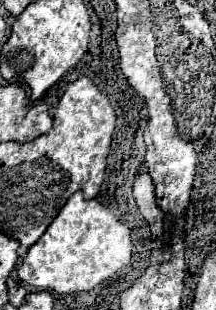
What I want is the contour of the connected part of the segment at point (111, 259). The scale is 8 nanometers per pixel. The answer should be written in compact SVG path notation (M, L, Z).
M78 191L62 207L60 215L56 215L42 239L38 239L38 243L34 243L34 247L28 249L26 259L18 267L18 277L20 281L40 291L90 291L108 277L112 277L118 269L128 265L130 253L130 229L124 223L120 223L114 217L114 213L100 201L86 201L82 197L82 191Z

